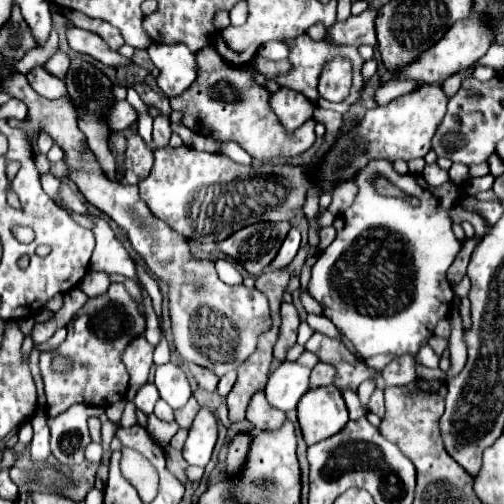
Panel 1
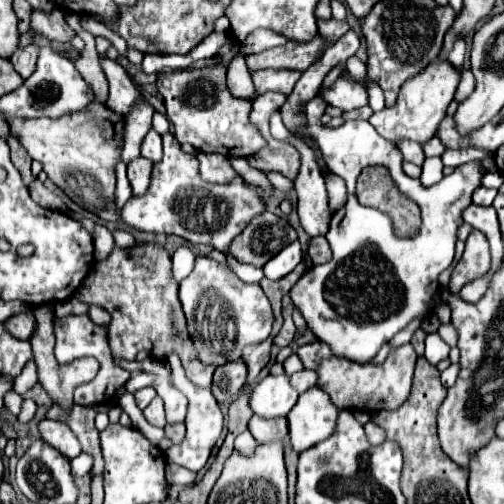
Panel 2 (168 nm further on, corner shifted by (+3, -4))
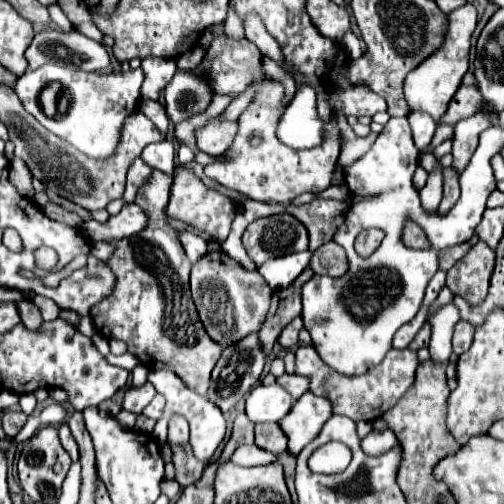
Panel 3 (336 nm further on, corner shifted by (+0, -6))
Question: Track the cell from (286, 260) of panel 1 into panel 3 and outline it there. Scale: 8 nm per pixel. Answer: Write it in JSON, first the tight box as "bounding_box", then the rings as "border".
{"bounding_box":[257,250,313,290],"border":[[[307,250],[307,252],[295,252],[289,256],[281,256],[281,258],[271,258],[257,270],[273,290],[283,290],[309,266],[311,256],[313,252]]]}

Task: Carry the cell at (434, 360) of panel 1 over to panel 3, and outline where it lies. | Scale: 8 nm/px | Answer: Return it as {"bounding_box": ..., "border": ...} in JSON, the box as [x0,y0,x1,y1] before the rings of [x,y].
{"bounding_box":[427,300,461,362],"border":[[[451,300],[445,306],[439,306],[433,314],[429,314],[427,322],[431,324],[431,342],[429,352],[433,362],[447,362],[451,354],[451,336],[455,324],[461,320],[455,302]]]}

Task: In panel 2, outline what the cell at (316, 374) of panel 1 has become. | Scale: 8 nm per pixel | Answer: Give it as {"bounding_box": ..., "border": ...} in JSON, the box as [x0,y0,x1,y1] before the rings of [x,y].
{"bounding_box":[290,370,318,392],"border":[[[314,370],[296,372],[296,374],[290,376],[290,382],[294,384],[294,388],[296,388],[298,392],[306,392],[308,388],[316,386],[316,382],[318,382],[318,372],[314,372]]]}

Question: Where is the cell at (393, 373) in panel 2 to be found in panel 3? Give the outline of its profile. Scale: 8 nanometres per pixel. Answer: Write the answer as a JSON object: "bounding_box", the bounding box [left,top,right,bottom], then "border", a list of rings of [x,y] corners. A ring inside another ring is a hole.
{"bounding_box":[295,346,419,422],"border":[[[299,346],[295,352],[295,374],[309,378],[309,390],[317,396],[325,396],[333,406],[333,414],[347,416],[355,422],[361,422],[361,420],[373,422],[375,418],[381,418],[381,414],[385,414],[385,410],[395,406],[397,400],[413,384],[417,364],[419,364],[417,354],[411,352],[409,348],[403,348],[403,350],[391,348],[387,352],[385,360],[379,366],[375,366],[373,370],[369,370],[361,376],[343,376],[343,374],[335,372],[333,368],[329,368],[319,358],[319,354],[315,352],[313,346]],[[387,370],[389,370],[389,374],[387,374]],[[381,408],[385,408],[385,410],[381,410]]]}

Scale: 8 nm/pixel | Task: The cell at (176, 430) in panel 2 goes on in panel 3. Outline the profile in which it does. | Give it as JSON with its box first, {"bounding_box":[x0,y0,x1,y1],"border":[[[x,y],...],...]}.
{"bounding_box":[173,446,205,488],"border":[[[173,446],[173,464],[175,464],[175,480],[181,488],[195,484],[205,468],[205,462],[197,460],[191,452],[191,446]]]}

